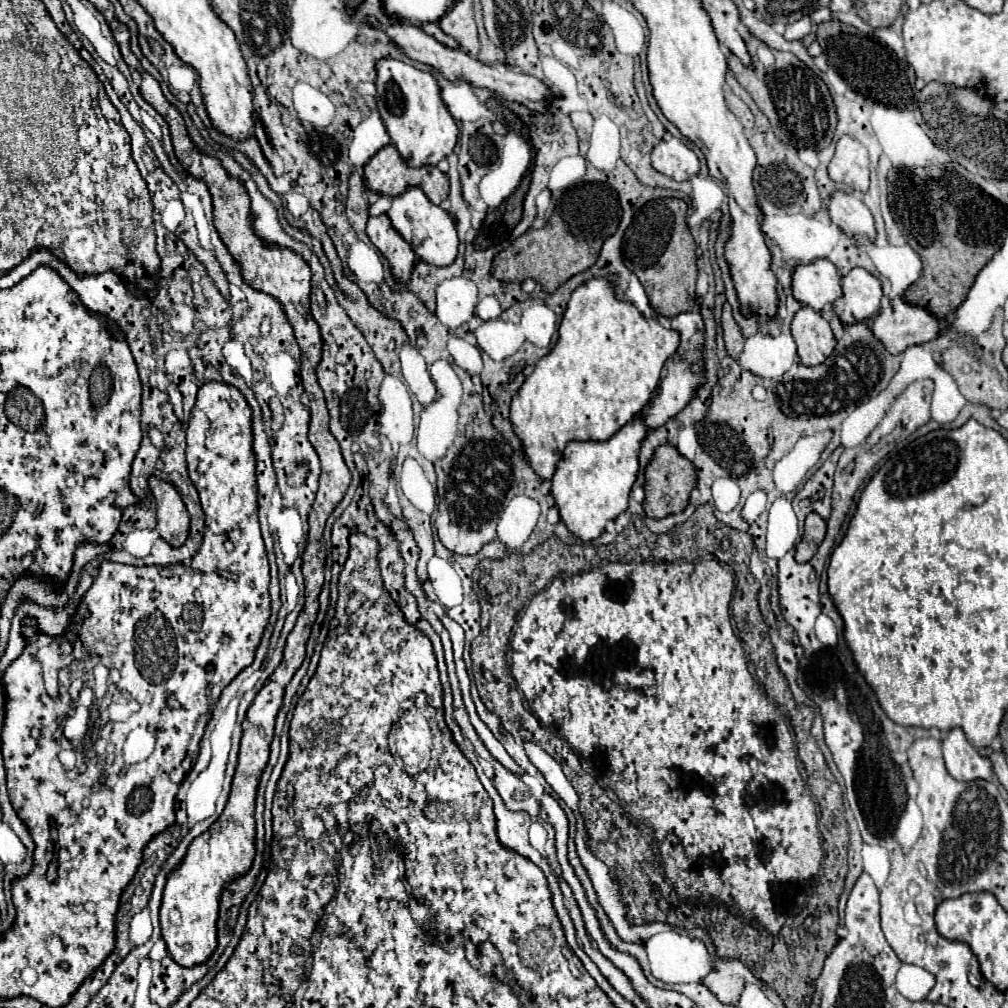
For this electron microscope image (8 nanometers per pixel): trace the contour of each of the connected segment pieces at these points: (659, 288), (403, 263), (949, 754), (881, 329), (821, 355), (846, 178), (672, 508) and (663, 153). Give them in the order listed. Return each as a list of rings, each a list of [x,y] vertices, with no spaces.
[[[662,198],[644,204],[636,212],[632,224],[626,228],[622,242],[624,266],[638,276],[656,314],[672,318],[690,310],[690,300],[694,300],[698,276],[694,250],[696,242],[686,226],[686,202],[678,198]]]
[[[386,214],[368,220],[368,238],[388,260],[390,272],[394,274],[396,282],[406,286],[416,264],[416,254],[412,252],[410,244],[404,242],[404,238],[392,228]]]
[[[954,728],[942,740],[942,752],[946,760],[946,770],[954,780],[992,780],[992,764],[966,740],[962,728]]]
[[[894,298],[868,326],[890,354],[900,354],[908,346],[934,340],[942,332],[938,318],[920,306],[904,302],[902,298]]]
[[[802,306],[792,320],[792,336],[804,366],[822,364],[836,346],[828,322],[810,306]]]
[[[842,136],[836,144],[834,158],[828,164],[830,178],[862,194],[868,190],[868,172],[870,160],[866,148],[852,136]]]
[[[658,446],[658,450],[654,450],[654,456],[644,470],[644,492],[646,492],[644,512],[646,516],[660,520],[660,518],[666,518],[668,514],[682,512],[688,504],[688,496],[694,486],[696,486],[696,470],[692,462],[682,458],[674,446]]]
[[[668,136],[668,140],[660,140],[654,146],[652,166],[654,170],[670,176],[676,182],[684,182],[700,170],[700,162],[694,150],[684,146],[674,136]]]

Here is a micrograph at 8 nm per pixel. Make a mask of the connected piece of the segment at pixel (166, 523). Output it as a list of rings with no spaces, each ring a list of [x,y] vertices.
[[[150,478],[148,484],[156,500],[156,530],[160,538],[164,538],[174,548],[182,546],[188,538],[190,516],[184,514],[186,510],[180,494],[170,482],[162,482],[158,478]]]

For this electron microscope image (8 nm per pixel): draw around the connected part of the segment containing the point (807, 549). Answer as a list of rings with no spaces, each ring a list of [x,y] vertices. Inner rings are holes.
[[[810,512],[804,522],[804,536],[796,546],[796,556],[794,556],[796,562],[808,562],[816,554],[824,534],[826,534],[826,522],[818,514]]]

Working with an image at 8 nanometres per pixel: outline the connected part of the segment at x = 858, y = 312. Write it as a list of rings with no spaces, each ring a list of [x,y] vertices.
[[[854,268],[842,278],[842,296],[834,302],[834,312],[844,326],[856,324],[872,318],[880,310],[880,298],[880,280],[862,268]]]

